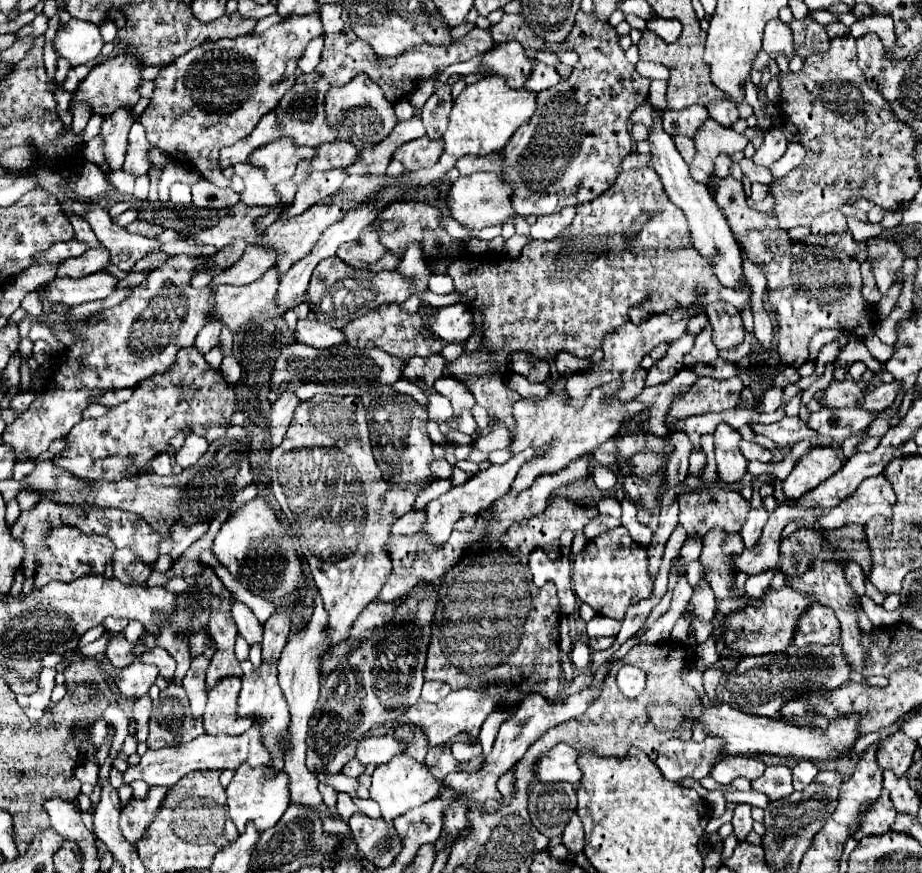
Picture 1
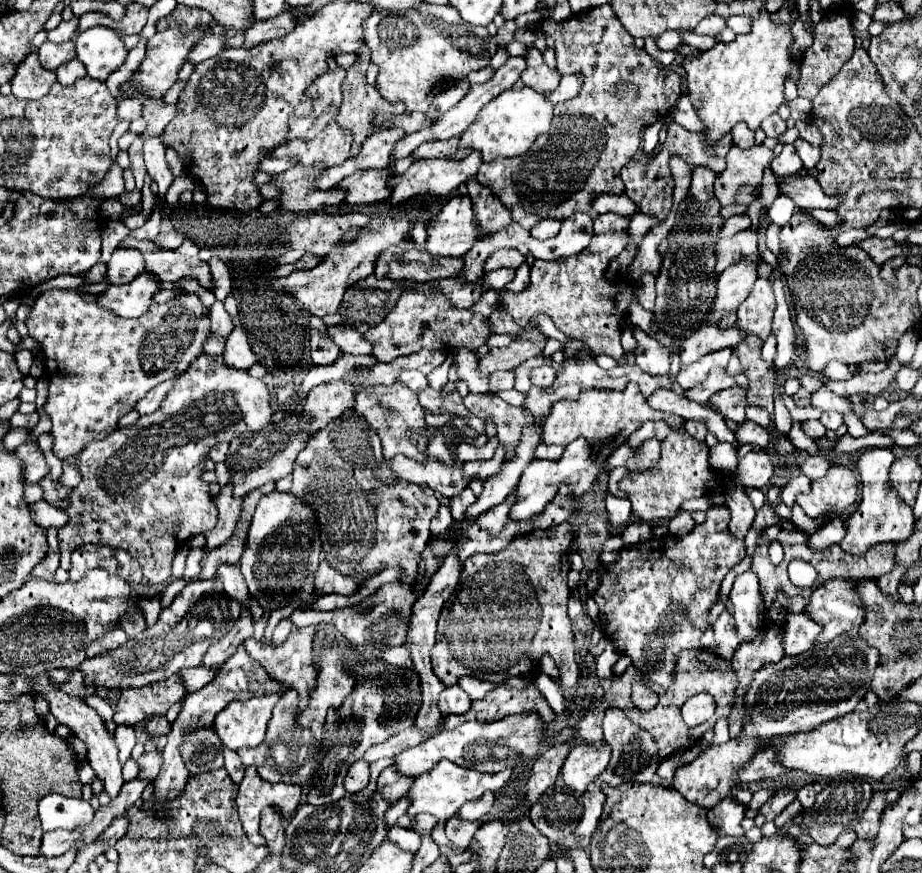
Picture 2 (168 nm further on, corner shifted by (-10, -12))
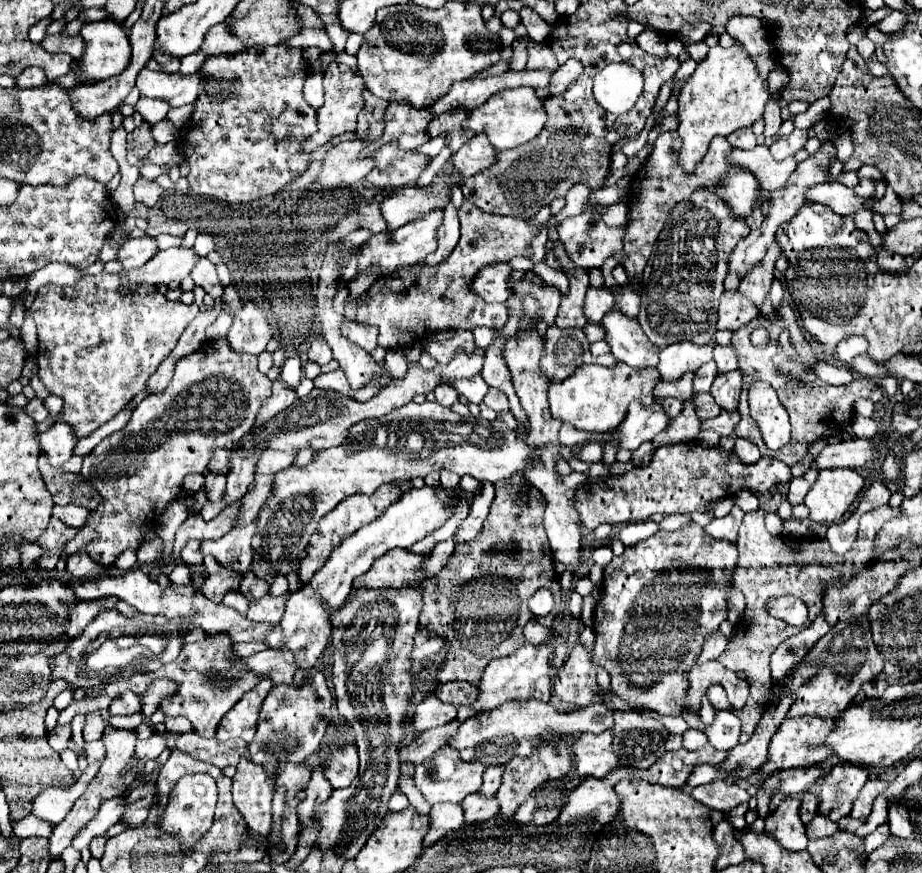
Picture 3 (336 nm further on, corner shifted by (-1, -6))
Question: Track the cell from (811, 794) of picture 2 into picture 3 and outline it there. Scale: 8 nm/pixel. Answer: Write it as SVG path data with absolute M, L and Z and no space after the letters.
M805 791L801 795L801 819L809 823L815 815L817 815L817 795L813 795L811 791Z

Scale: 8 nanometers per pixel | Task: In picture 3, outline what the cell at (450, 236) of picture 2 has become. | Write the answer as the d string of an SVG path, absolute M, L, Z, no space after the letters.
M437 209L429 215L423 215L407 225L403 225L401 229L397 229L393 233L393 241L387 239L385 233L379 233L379 235L373 235L367 245L361 249L361 255L359 255L359 269L377 269L379 273L383 275L391 275L403 267L409 267L409 265L417 265L421 263L429 253L433 253L437 249L437 229L443 221L443 211Z

